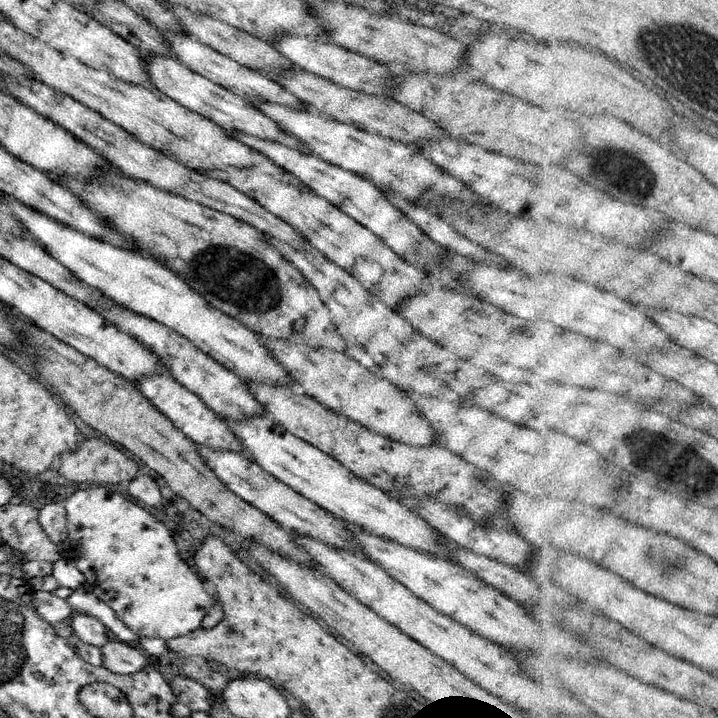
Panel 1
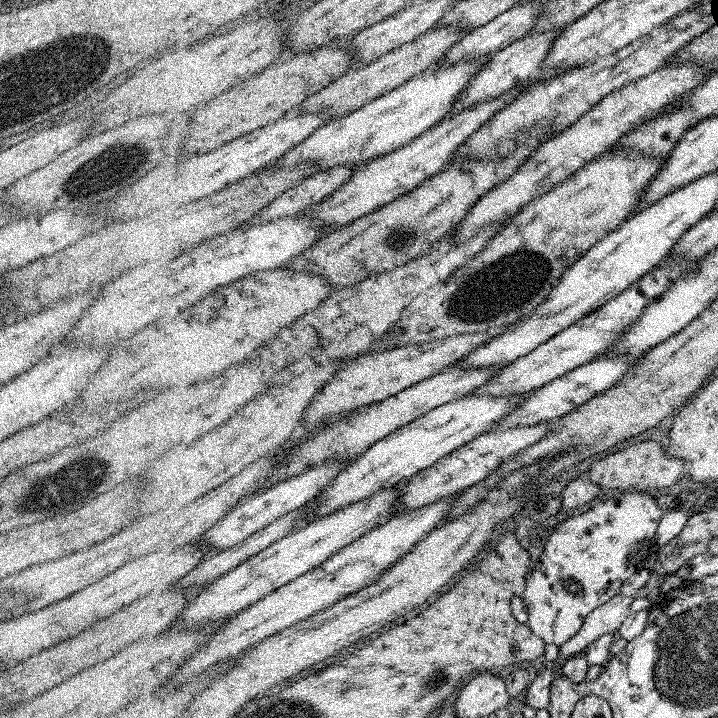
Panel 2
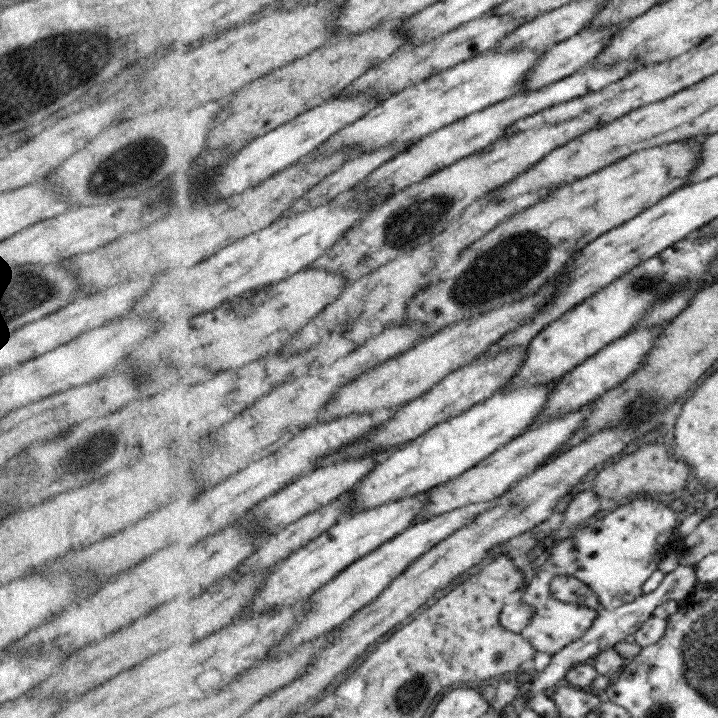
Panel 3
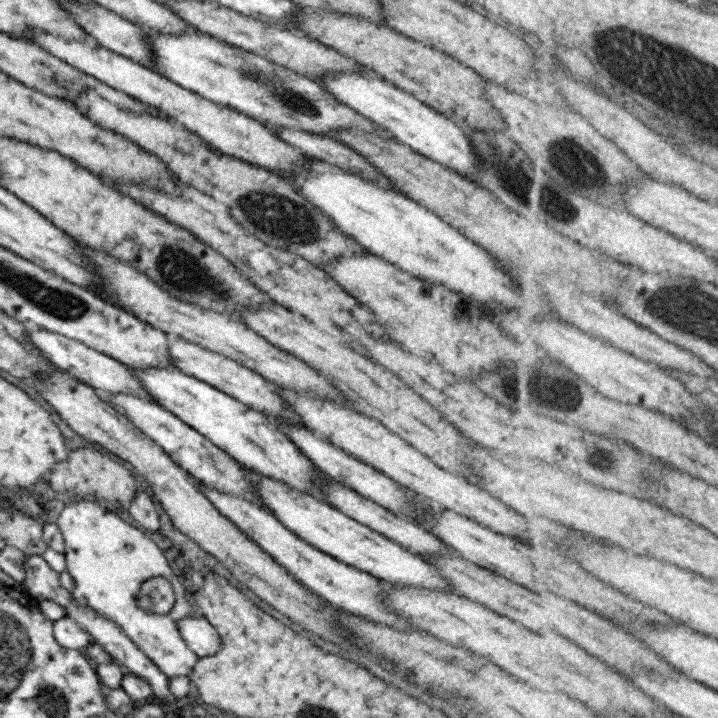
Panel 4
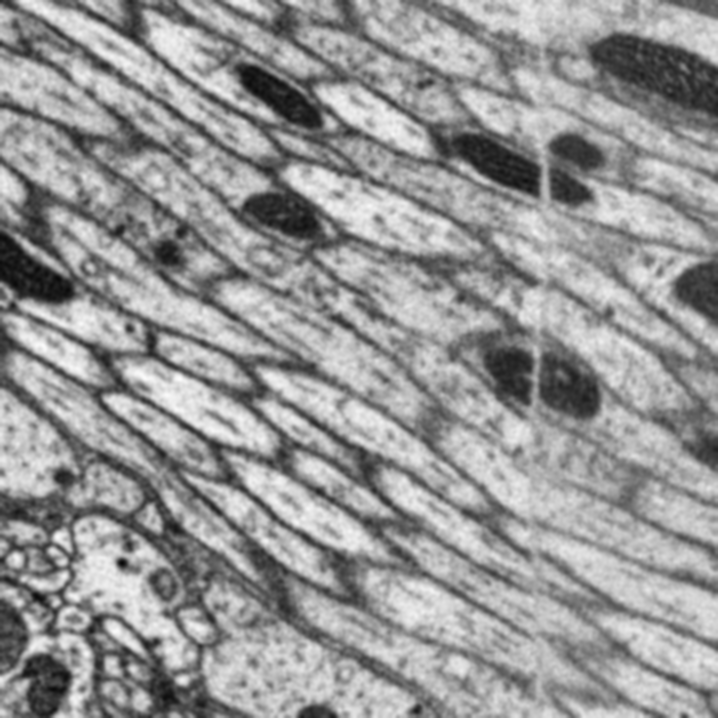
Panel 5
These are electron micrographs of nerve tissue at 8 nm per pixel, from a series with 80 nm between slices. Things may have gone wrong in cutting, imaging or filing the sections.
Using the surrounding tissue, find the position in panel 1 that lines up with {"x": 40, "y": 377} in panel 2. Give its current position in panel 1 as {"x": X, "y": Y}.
{"x": 675, "y": 359}

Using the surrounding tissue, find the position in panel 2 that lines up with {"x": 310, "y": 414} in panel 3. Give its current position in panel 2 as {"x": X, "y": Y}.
{"x": 315, "y": 403}

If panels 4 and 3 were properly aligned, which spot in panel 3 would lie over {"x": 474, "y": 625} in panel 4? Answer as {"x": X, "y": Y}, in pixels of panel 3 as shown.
{"x": 259, "y": 632}

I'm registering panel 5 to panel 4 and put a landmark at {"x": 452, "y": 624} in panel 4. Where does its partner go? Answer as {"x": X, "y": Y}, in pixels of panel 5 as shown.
{"x": 446, "y": 622}

